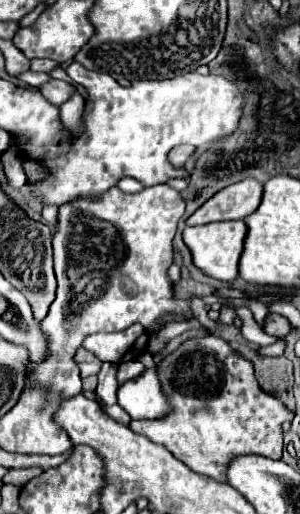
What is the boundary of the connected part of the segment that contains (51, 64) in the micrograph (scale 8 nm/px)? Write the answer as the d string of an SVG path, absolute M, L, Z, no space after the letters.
M36 58L36 60L32 60L30 70L34 70L34 72L52 72L52 70L58 68L58 66L60 66L60 64L54 62L54 60L40 60L40 58Z

